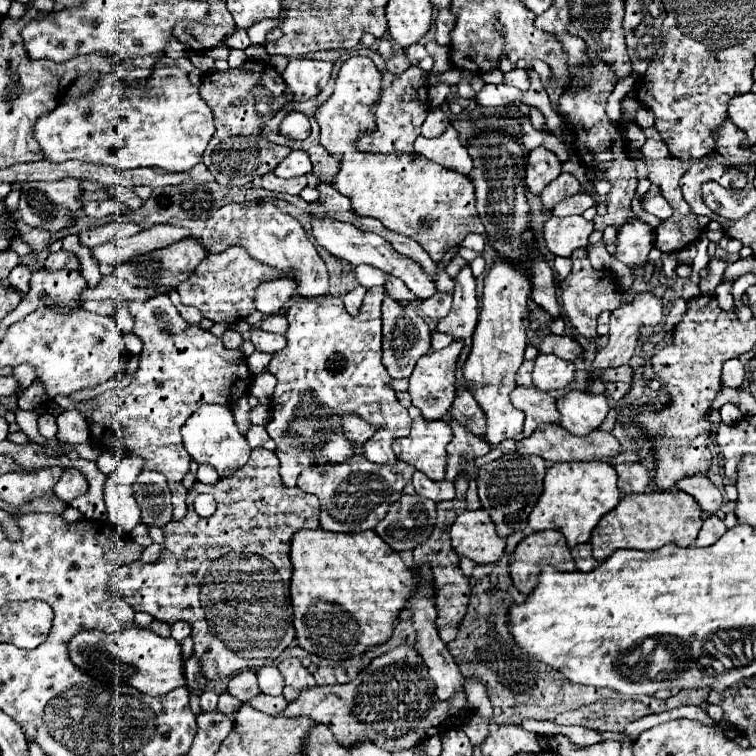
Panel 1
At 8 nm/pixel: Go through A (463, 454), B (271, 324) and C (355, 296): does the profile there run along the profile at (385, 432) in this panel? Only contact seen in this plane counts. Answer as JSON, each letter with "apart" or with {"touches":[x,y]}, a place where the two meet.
{"A":"apart","B":{"touches":[287,322]},"C":{"touches":[359,307]}}

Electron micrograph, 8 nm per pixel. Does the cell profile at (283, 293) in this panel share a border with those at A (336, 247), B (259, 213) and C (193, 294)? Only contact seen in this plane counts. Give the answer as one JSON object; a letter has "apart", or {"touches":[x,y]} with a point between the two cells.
{"A":"apart","B":{"touches":[296,283]},"C":{"touches":[264,282]}}

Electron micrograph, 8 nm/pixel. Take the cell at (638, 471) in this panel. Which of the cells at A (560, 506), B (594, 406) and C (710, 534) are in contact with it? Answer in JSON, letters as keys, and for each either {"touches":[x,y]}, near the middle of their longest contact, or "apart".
{"A":{"touches":[616,482]},"B":"apart","C":"apart"}

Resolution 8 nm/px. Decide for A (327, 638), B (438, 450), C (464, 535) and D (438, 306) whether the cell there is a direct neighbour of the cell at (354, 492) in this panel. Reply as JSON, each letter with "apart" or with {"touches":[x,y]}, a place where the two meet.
{"A":{"touches":[344,532]},"B":{"touches":[408,463]},"C":"apart","D":"apart"}

